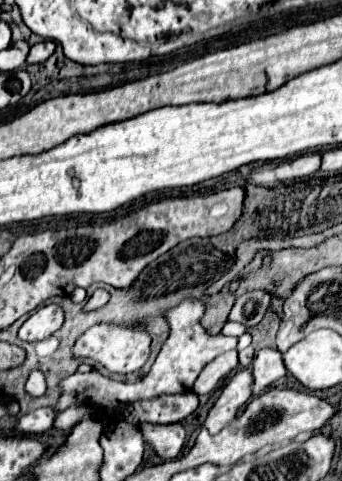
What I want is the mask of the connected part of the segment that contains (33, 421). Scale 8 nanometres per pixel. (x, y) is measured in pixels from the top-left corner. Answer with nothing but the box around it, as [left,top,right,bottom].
[16,407,56,435]

